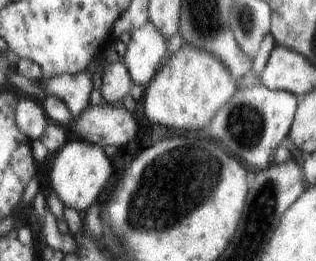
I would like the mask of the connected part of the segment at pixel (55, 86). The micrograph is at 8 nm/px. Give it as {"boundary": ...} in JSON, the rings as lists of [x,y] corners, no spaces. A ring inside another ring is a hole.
{"boundary":[[[88,70],[78,74],[56,75],[50,79],[41,78],[40,85],[44,91],[40,97],[40,103],[46,97],[54,95],[66,104],[73,119],[78,119],[90,107],[89,101],[94,88],[94,81],[92,81],[92,73]]]}

